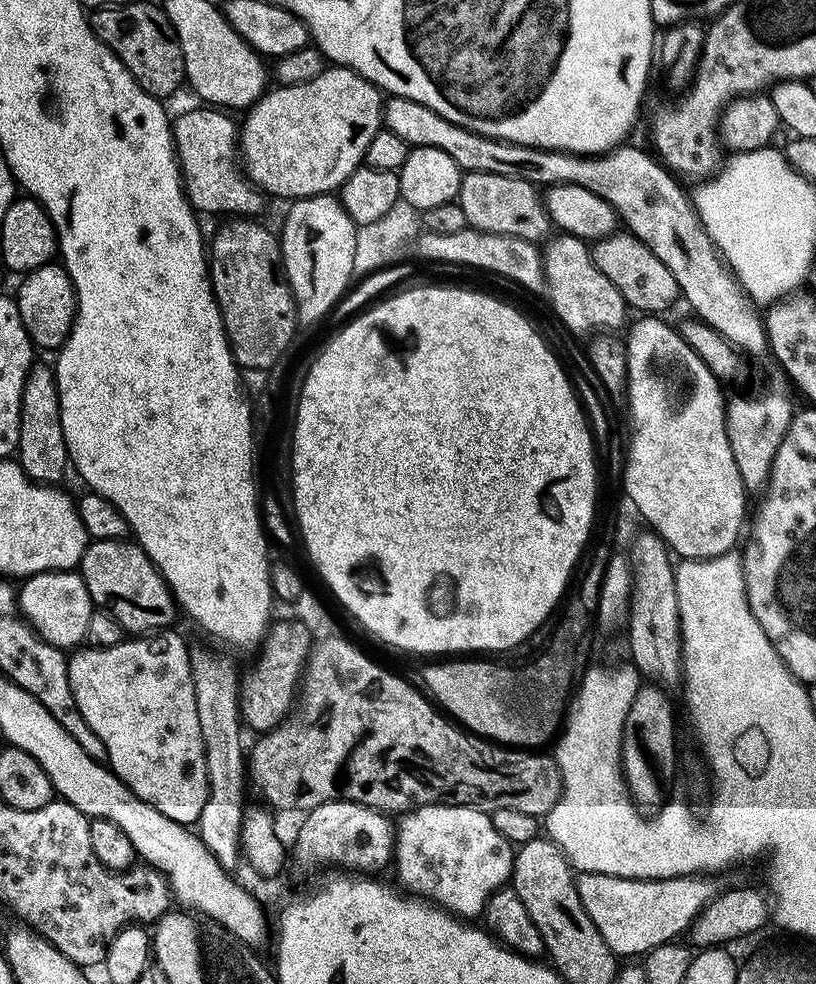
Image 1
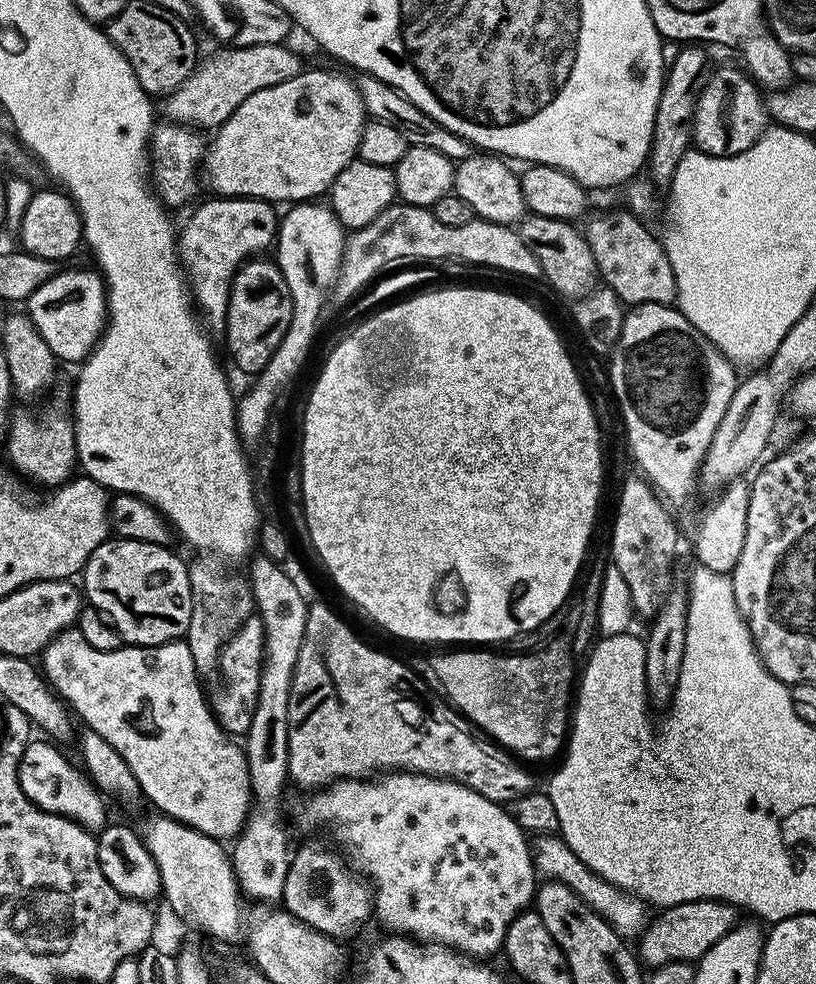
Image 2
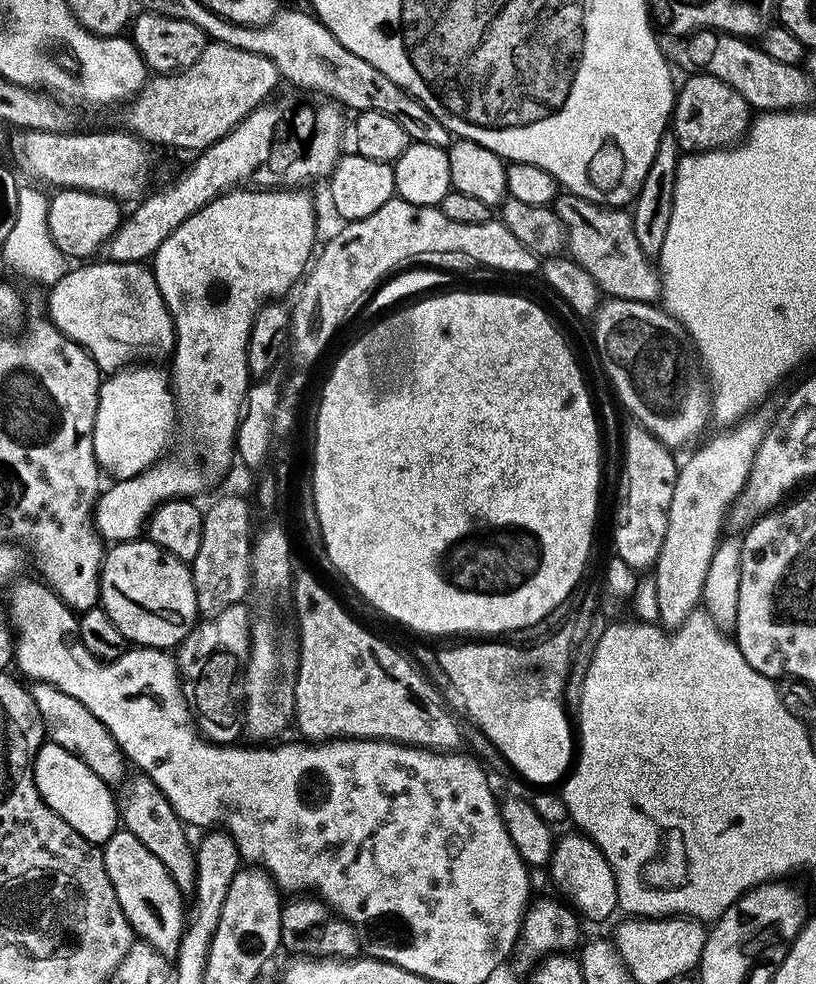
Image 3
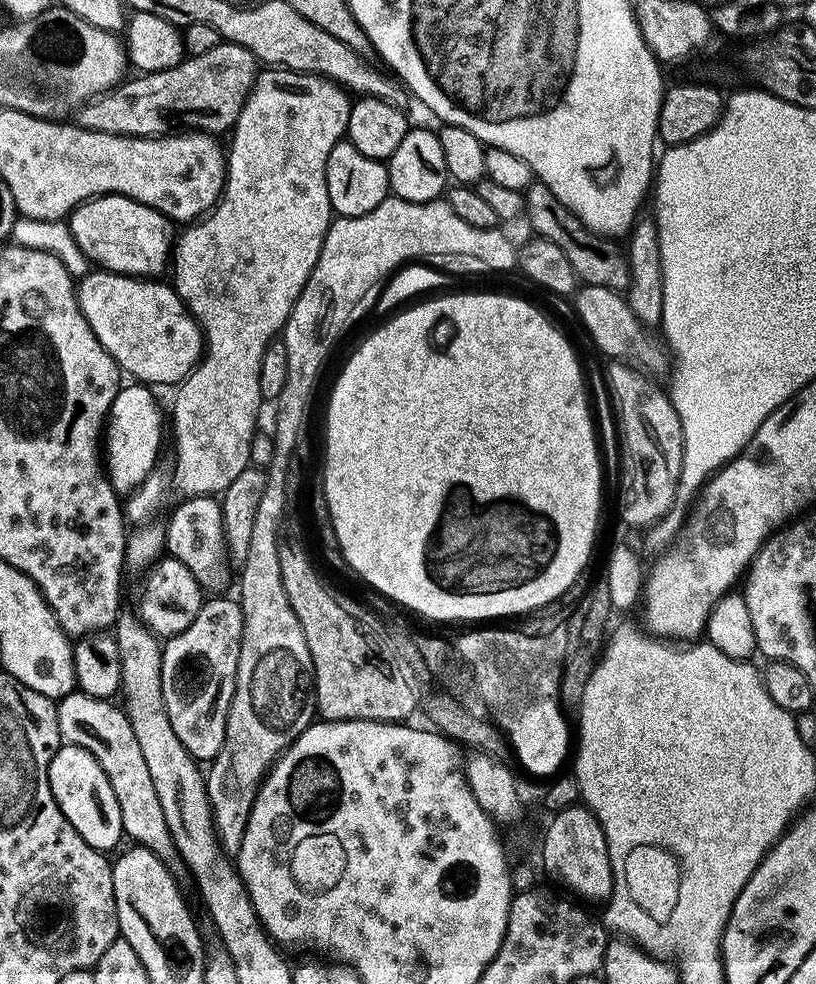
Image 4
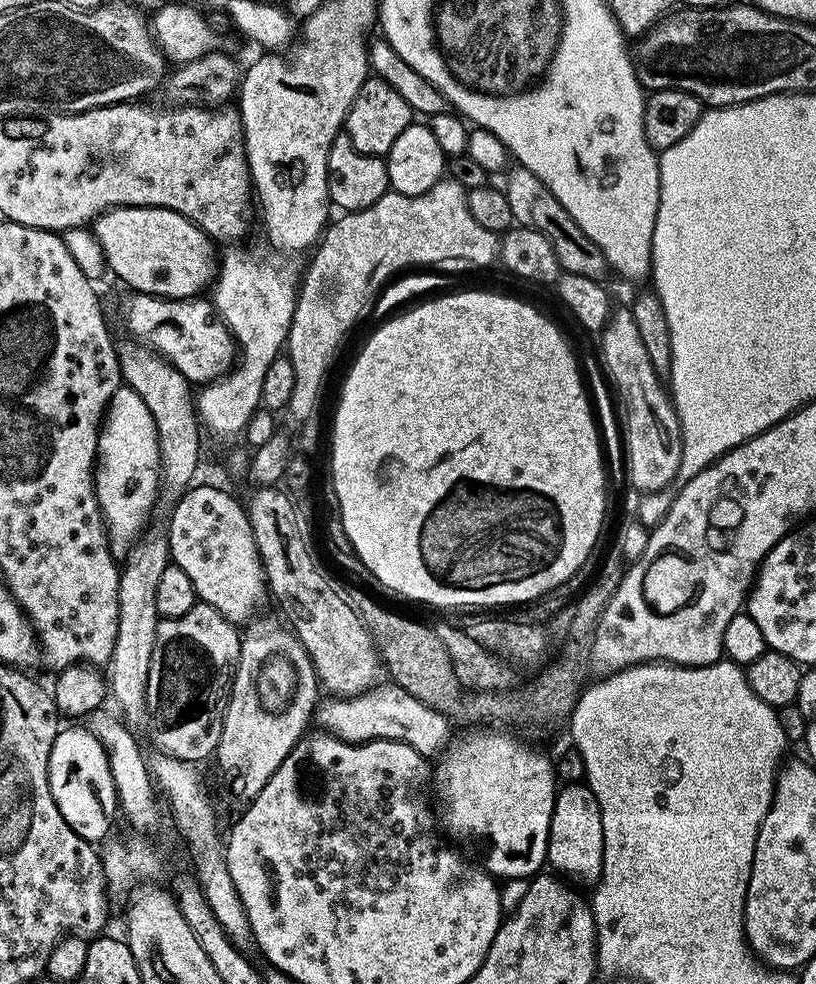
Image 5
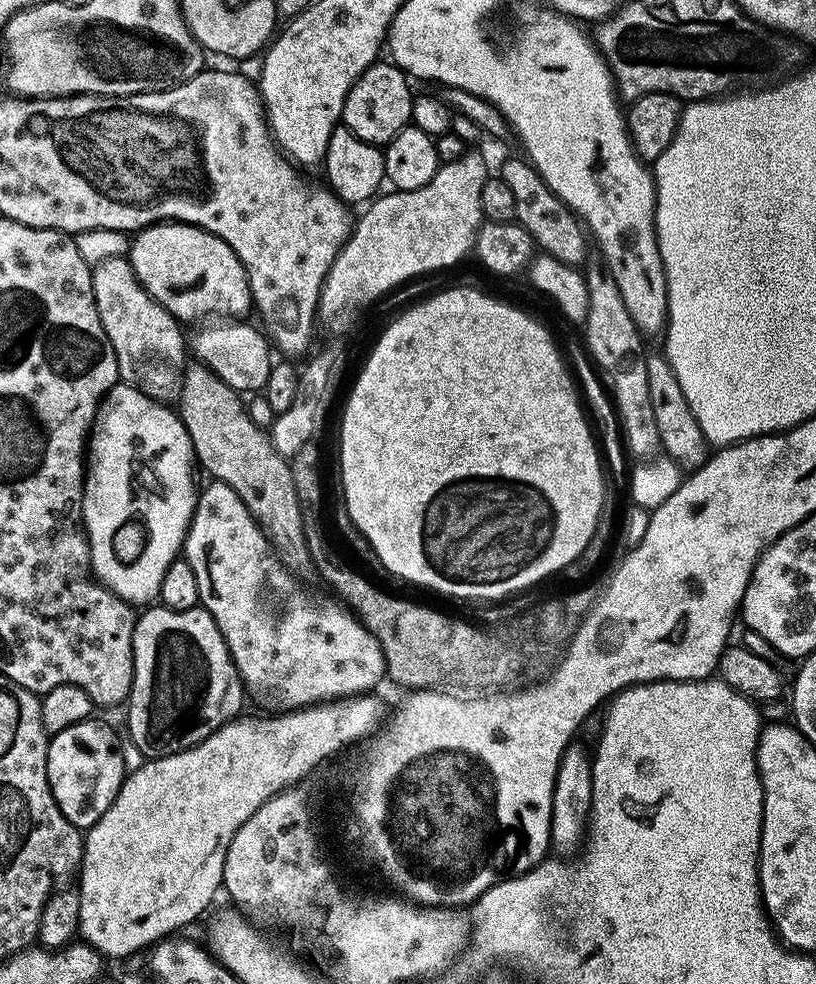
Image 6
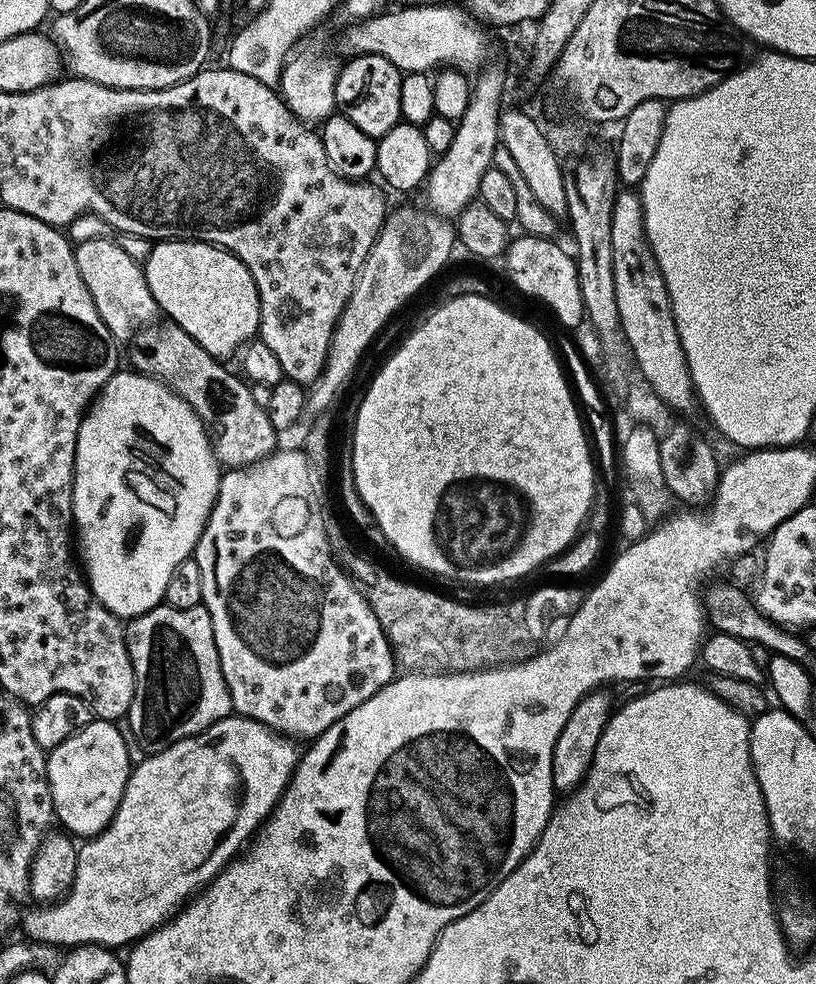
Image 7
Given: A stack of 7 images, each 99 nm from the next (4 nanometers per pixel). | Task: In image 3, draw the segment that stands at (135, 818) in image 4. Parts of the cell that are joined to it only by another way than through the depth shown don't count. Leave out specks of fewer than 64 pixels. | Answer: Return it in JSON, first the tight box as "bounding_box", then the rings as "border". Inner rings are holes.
{"bounding_box":[30,683,126,786],"border":[[[33,683],[30,688],[34,702],[38,706],[38,714],[42,714],[42,722],[47,739],[53,744],[64,747],[70,754],[78,756],[83,762],[109,786],[117,786],[123,783],[126,770],[126,757],[102,722],[78,698],[70,698],[62,690],[58,690],[49,684]]]}

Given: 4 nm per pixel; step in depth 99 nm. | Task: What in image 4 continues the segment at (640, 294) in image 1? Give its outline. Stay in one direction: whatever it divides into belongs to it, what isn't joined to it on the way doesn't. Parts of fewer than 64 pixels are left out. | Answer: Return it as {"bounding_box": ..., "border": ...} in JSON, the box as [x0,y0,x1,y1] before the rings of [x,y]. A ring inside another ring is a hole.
{"bounding_box":[524,182,631,293],"border":[[[533,182],[524,192],[524,210],[537,237],[549,239],[566,254],[570,266],[585,285],[593,284],[623,293],[631,282],[625,249],[615,239],[600,236],[587,228],[545,184]]]}

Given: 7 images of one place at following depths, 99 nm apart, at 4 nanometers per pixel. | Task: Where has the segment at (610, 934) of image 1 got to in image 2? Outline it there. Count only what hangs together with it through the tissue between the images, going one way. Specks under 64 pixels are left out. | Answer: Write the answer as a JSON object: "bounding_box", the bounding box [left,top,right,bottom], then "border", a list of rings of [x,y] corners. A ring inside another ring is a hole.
{"bounding_box":[530,834,650,938],"border":[[[558,834],[533,835],[530,847],[532,849],[532,867],[536,869],[537,873],[545,881],[566,885],[583,904],[590,906],[592,912],[599,914],[619,936],[636,938],[644,931],[650,919],[650,912],[644,901],[636,899],[628,892],[623,892],[620,888],[615,888],[609,880],[604,880],[597,872],[590,870],[586,866],[586,862],[582,862],[578,858],[578,854],[574,854],[574,850],[570,850],[568,843]]]}

